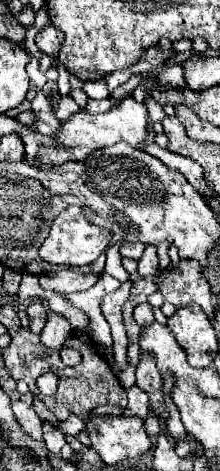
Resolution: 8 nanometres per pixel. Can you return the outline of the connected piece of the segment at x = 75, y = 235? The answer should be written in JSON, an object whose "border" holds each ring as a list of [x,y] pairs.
{"border":[[[70,206],[56,216],[48,238],[44,240],[44,244],[40,248],[40,256],[42,256],[42,260],[52,262],[52,264],[86,266],[86,264],[92,264],[110,246],[110,240],[112,240],[112,232],[108,228],[100,228],[100,226],[88,222],[82,206]]]}

